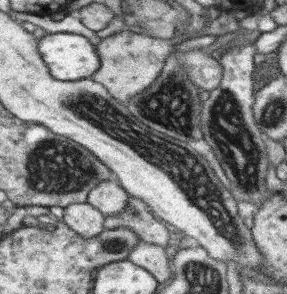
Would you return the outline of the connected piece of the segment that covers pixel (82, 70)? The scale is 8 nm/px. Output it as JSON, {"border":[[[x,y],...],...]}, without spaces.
{"border":[[[48,32],[39,39],[39,50],[51,75],[61,81],[91,78],[101,67],[94,43],[84,35]]]}

